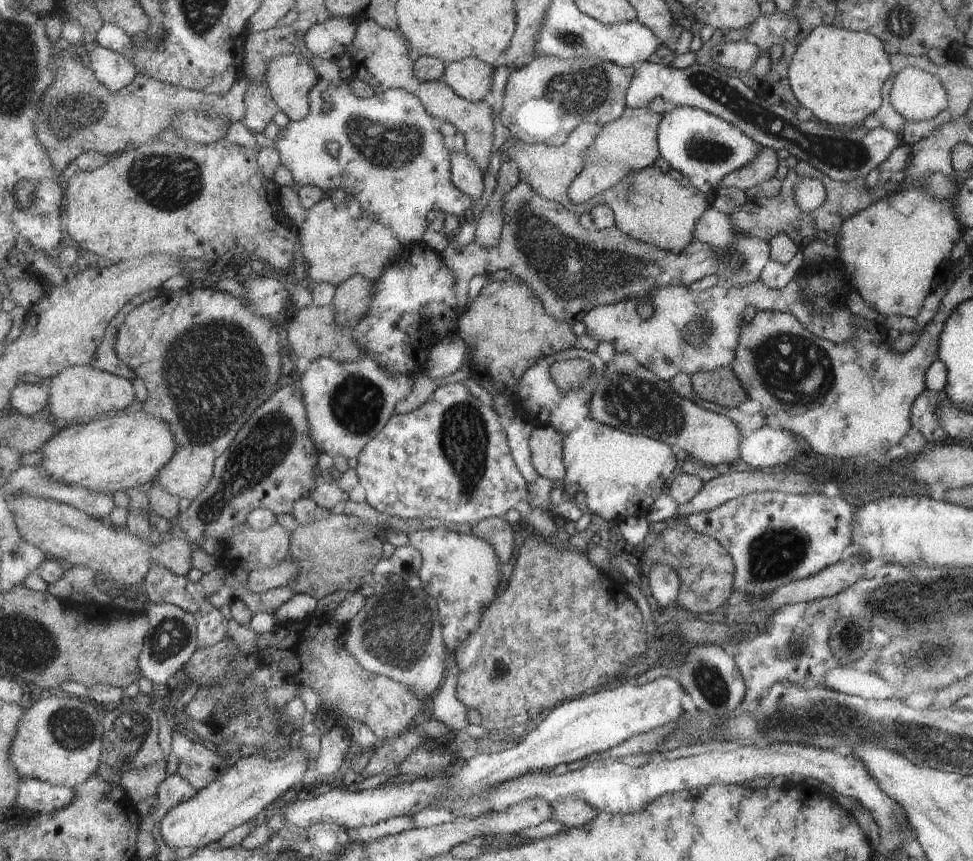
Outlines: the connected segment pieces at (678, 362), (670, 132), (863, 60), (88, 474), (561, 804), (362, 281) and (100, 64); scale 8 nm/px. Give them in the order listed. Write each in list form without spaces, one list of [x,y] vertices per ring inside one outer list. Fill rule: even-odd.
[[[793,277],[783,288],[772,289],[760,280],[740,287],[717,286],[692,291],[689,286],[663,286],[651,294],[655,306],[653,318],[645,320],[639,314],[637,300],[623,300],[617,304],[599,305],[582,321],[586,332],[597,342],[611,344],[615,354],[631,354],[641,366],[651,370],[664,381],[670,381],[680,372],[692,375],[731,365],[739,339],[739,324],[747,306],[757,311],[783,312],[793,315],[811,334],[833,344],[843,344],[855,336],[855,318],[843,306],[825,312],[813,312],[805,306],[801,296],[801,280]]]
[[[668,106],[659,124],[659,148],[661,157],[670,166],[690,179],[693,188],[710,196],[724,175],[738,171],[750,164],[762,146],[735,125],[721,120],[718,116],[705,112],[703,109]]]
[[[836,24],[819,25],[796,45],[786,68],[786,79],[792,95],[801,108],[813,114],[815,120],[829,127],[847,129],[860,126],[862,120],[880,106],[880,90],[892,70],[882,43],[871,33],[850,31]]]
[[[140,410],[134,414],[121,413],[70,424],[49,438],[38,452],[41,454],[41,463],[36,467],[55,482],[83,486],[99,494],[109,492],[112,495],[129,489],[150,487],[159,470],[163,470],[175,458],[175,434],[165,420],[151,418]]]
[[[561,798],[550,803],[553,808],[553,820],[569,827],[580,827],[593,822],[600,812],[583,798]]]
[[[353,276],[336,287],[333,305],[337,310],[337,326],[352,325],[367,314],[373,300],[373,283],[364,276]]]
[[[101,45],[91,53],[90,63],[98,79],[116,92],[127,88],[139,71],[134,62]]]

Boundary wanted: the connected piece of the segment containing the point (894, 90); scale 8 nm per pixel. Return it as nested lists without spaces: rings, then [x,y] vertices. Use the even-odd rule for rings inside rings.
[[[905,67],[894,75],[888,101],[907,122],[935,118],[947,108],[947,96],[939,81],[915,67]]]

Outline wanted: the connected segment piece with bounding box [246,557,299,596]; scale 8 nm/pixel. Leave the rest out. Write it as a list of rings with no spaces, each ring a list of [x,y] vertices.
[[[290,557],[275,568],[251,571],[248,574],[246,588],[254,594],[262,596],[263,593],[269,592],[273,588],[288,586],[291,580],[294,580],[298,575],[299,565],[295,564]]]

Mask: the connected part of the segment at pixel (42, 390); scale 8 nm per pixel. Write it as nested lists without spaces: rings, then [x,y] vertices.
[[[20,382],[11,391],[11,410],[27,415],[40,417],[41,410],[50,404],[50,388],[37,384]]]

